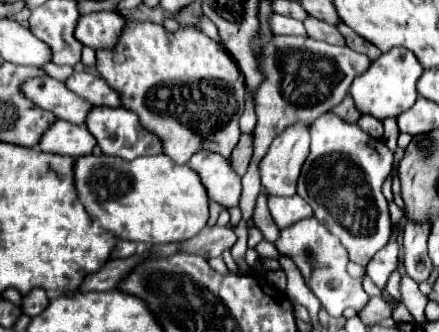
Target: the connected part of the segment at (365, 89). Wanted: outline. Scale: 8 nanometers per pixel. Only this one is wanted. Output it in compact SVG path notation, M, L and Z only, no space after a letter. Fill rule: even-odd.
M395 48L389 50L387 54L381 54L375 62L371 62L367 72L357 76L351 84L351 96L355 100L355 108L361 114L371 114L379 120L385 120L389 116L399 116L401 112L409 110L417 100L415 82L419 80L421 74L423 66L415 62L415 54L411 54L411 50Z

